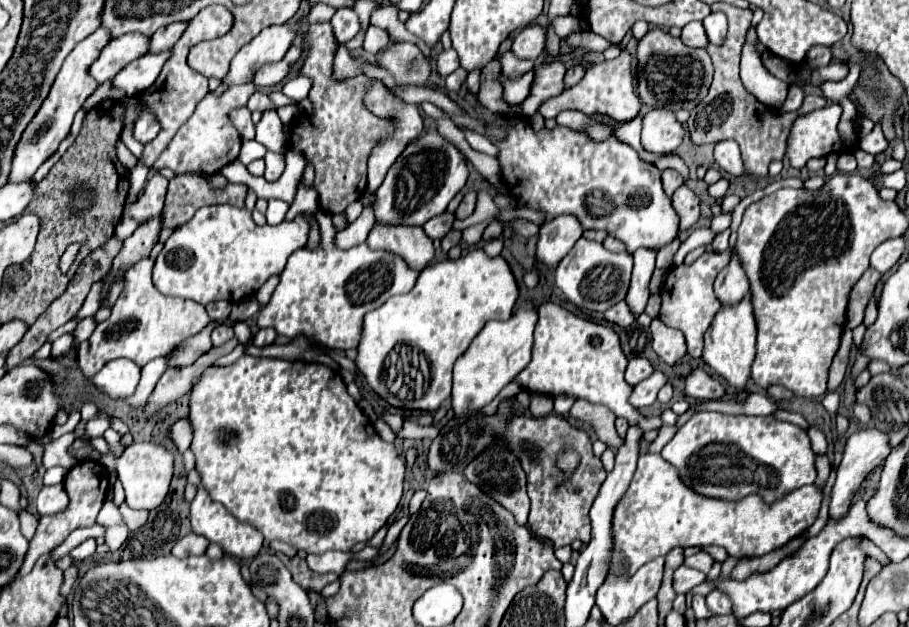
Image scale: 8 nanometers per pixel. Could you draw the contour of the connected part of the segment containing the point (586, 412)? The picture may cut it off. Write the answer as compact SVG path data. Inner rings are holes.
M576 400L574 406L570 408L568 416L574 418L574 420L590 424L594 428L596 436L602 442L606 442L612 450L618 450L624 444L624 440L616 434L616 428L614 428L616 416L614 416L612 410L608 410L604 406L598 406L598 404L590 404L586 400Z

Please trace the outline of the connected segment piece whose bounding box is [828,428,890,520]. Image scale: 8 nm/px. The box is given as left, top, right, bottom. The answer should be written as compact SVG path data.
M864 428L860 432L854 432L848 442L846 442L846 448L844 448L844 456L842 456L842 462L836 470L836 480L834 480L834 486L832 486L832 492L830 492L830 506L828 506L828 514L830 514L830 520L842 520L846 514L848 514L848 508L852 504L852 498L854 494L858 492L862 480L876 468L884 462L884 458L890 454L890 448L888 448L888 436L884 436L882 432L876 432L874 428Z

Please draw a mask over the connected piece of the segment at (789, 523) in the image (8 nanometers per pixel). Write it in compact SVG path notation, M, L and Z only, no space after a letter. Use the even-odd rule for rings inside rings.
M642 454L634 480L614 512L614 556L610 568L618 570L620 562L628 562L630 570L636 570L658 556L666 556L674 546L716 544L736 558L762 556L806 532L818 518L822 500L824 488L818 488L816 484L798 488L772 506L756 494L746 496L740 502L706 498L686 488L678 478L676 468L660 454Z

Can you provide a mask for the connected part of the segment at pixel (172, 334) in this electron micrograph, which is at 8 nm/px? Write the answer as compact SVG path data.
M144 258L138 264L134 264L124 274L124 290L120 298L114 304L114 310L108 320L100 322L94 330L94 334L78 346L78 362L80 370L86 382L92 380L92 376L108 362L110 358L132 358L140 366L148 364L150 360L158 356L170 354L184 338L190 338L198 334L208 322L208 314L202 304L196 304L194 300L182 300L160 294L152 284L152 264L154 260Z

